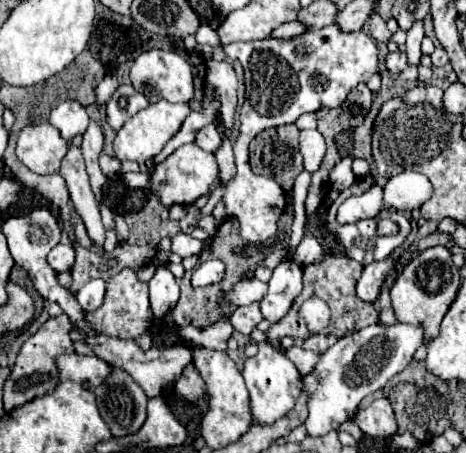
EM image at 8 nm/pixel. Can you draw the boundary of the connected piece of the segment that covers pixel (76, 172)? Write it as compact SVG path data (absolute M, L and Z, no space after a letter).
M70 146L68 154L62 160L60 174L68 184L70 200L74 204L78 216L82 218L92 244L96 248L100 248L104 244L104 226L102 226L102 220L100 220L100 208L98 208L98 202L96 202L96 196L94 196L92 186L88 182L88 174L86 174L86 168L84 168L80 148Z

